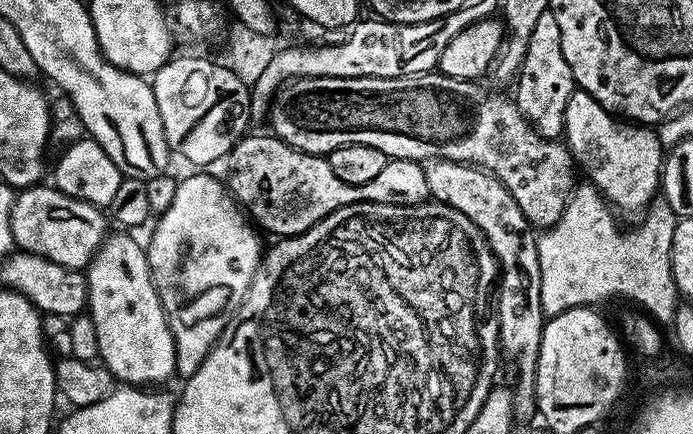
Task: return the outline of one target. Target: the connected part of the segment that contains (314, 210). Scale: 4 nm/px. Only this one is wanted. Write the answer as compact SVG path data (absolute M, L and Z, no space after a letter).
M272 134L252 135L245 135L228 153L226 187L245 213L265 233L273 232L273 237L296 236L347 204L361 204L364 200L422 204L429 199L424 165L419 160L389 159L388 164L382 166L378 178L365 184L351 184L342 182L342 178L330 170L323 155L300 152Z

